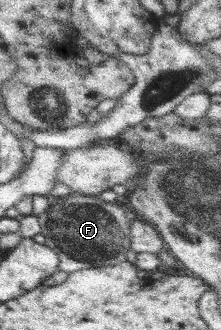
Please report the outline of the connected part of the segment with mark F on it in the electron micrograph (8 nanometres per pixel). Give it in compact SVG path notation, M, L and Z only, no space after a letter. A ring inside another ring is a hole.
M75 191L63 197L56 196L54 206L46 208L36 216L40 233L45 238L44 245L57 255L57 269L67 274L79 269L122 263L126 259L126 251L130 248L129 227L136 218L136 214L130 211L121 200L104 202L100 201L97 195L82 195Z

